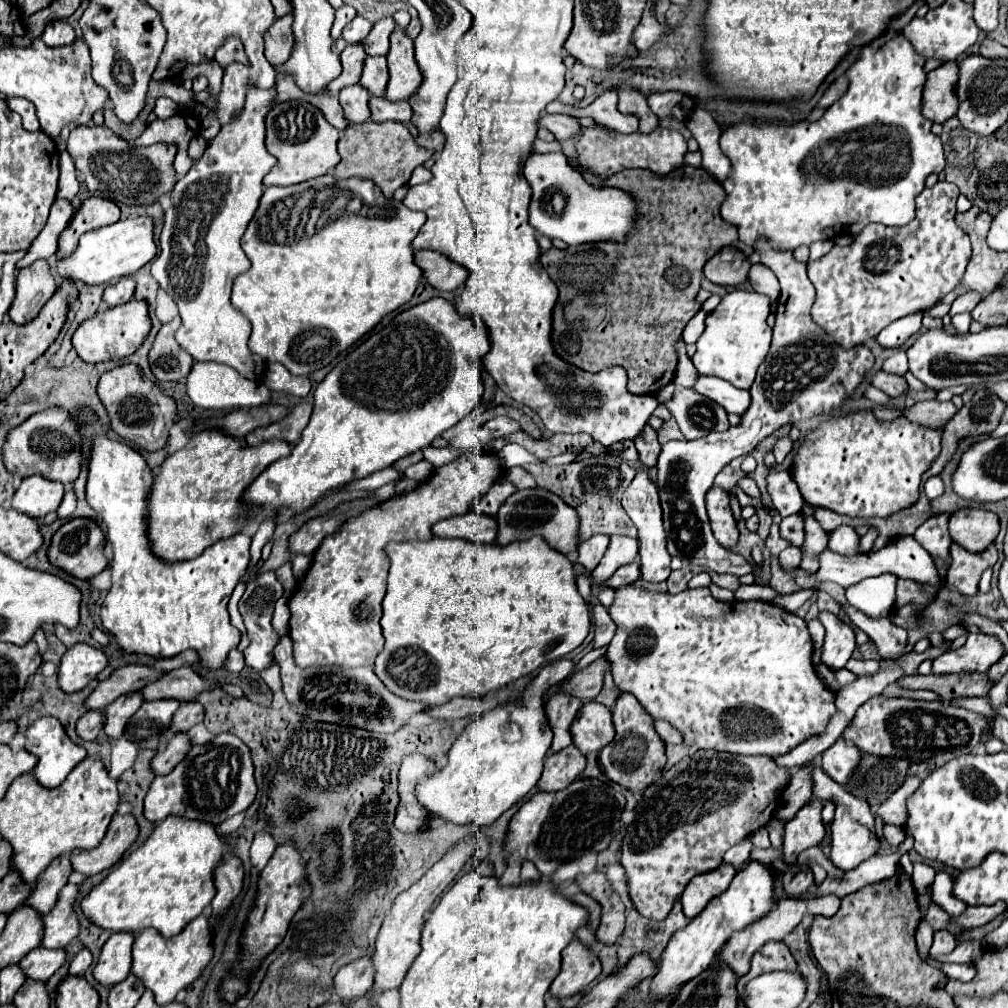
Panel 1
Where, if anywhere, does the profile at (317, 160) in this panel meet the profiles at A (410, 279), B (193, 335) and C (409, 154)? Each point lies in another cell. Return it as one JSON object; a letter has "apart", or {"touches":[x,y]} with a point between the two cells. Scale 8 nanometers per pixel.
{"A":{"touches":[298,183]},"B":{"touches":[266,147]},"C":{"touches":[338,154]}}

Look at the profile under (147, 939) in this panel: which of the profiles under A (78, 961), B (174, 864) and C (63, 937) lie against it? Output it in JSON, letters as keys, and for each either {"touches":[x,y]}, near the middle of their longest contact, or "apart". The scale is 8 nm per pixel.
{"A":"apart","B":{"touches":[175,934]},"C":"apart"}

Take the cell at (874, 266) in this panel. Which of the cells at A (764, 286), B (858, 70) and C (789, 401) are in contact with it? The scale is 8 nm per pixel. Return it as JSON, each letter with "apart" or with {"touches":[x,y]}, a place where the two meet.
{"A":"apart","B":{"touches":[900,225]},"C":{"touches":[817,322]}}

